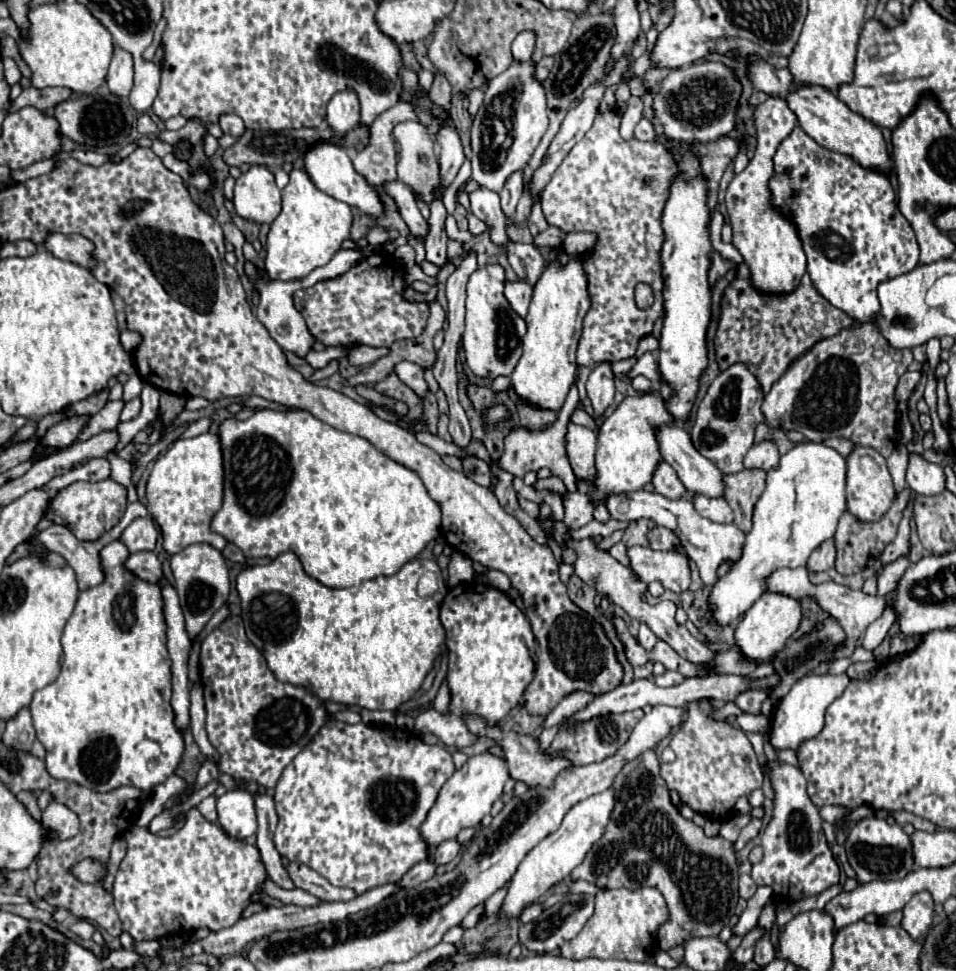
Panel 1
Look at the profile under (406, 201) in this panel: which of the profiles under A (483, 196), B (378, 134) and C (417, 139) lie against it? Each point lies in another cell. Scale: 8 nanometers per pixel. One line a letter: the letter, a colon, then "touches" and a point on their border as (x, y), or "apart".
A: apart
B: touches (389, 179)
C: touches (407, 187)

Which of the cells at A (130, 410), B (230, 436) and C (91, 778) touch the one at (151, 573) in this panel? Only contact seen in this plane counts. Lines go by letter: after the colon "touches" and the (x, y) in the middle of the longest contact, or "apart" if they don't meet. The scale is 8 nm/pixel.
A: apart
B: apart
C: touches (137, 574)

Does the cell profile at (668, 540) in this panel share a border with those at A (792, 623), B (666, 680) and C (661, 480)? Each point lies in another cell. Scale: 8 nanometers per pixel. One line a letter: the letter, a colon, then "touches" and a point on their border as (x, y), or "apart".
A: apart
B: apart
C: apart

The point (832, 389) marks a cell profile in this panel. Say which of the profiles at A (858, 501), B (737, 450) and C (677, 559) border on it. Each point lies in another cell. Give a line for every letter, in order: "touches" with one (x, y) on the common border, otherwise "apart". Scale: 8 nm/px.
A: touches (872, 448)
B: touches (760, 408)
C: apart

